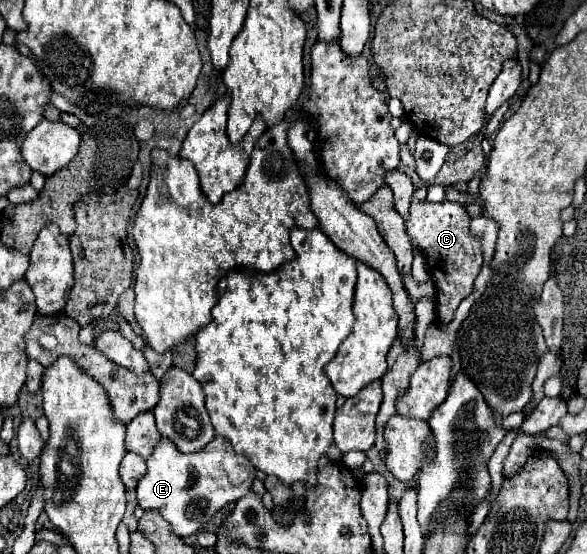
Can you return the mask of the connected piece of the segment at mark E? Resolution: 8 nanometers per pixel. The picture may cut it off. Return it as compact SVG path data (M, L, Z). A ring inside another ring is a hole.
M161 438L157 450L147 460L147 472L139 480L135 492L137 504L143 510L157 510L171 524L171 530L185 538L199 532L225 504L241 500L251 490L253 480L253 464L247 458L241 458L241 454L237 454L223 438L213 438L213 442L209 442L199 454L181 454L167 438ZM195 502L205 502L203 512L195 514L191 508Z

